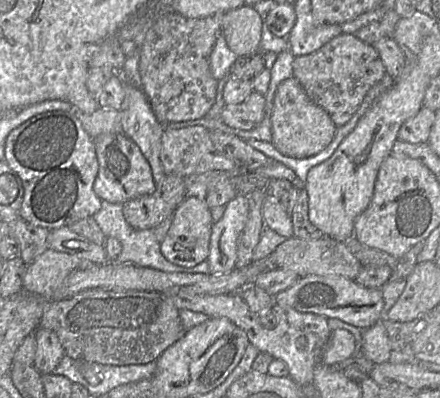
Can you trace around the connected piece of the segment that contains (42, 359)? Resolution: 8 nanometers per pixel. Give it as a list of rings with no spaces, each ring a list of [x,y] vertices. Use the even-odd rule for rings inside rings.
[[[38,328],[34,334],[36,338],[34,366],[41,375],[51,374],[65,356],[64,349],[54,331]]]

